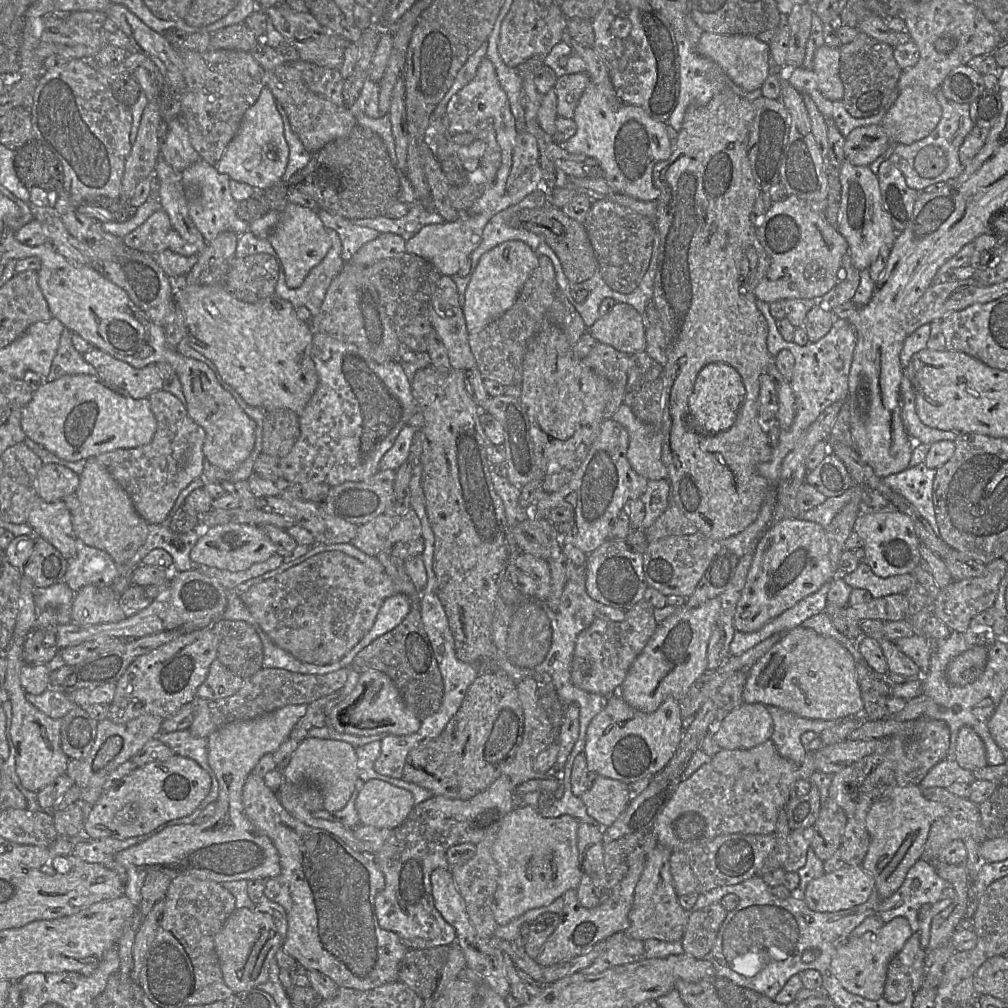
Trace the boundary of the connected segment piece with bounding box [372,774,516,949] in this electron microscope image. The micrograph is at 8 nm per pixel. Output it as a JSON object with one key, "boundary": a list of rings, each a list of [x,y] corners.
{"boundary":[[[506,775],[498,777],[488,788],[468,800],[433,796],[414,805],[406,820],[390,832],[383,846],[372,856],[385,877],[385,887],[375,900],[376,915],[380,926],[395,932],[408,949],[432,948],[456,943],[455,928],[437,910],[432,894],[430,876],[436,868],[450,868],[446,851],[449,847],[471,843],[478,844],[486,837],[497,834],[504,817],[515,808],[516,796]]]}

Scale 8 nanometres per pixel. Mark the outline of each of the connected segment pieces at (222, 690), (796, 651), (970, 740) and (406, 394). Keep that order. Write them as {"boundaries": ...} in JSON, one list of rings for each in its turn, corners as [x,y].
{"boundaries":[[[[217,658],[211,663],[205,681],[198,687],[196,696],[217,700],[238,692],[244,679],[234,674]]],[[[802,625],[783,634],[749,670],[742,692],[744,703],[762,703],[782,708],[797,716],[841,720],[863,713],[856,662],[835,638],[825,637]]],[[[963,726],[957,734],[955,761],[970,771],[988,765],[984,743],[971,727]]],[[[313,333],[311,358],[317,371],[318,384],[309,402],[298,415],[300,435],[297,441],[293,445],[290,452],[286,456],[279,459],[282,477],[289,483],[304,483],[311,481],[314,483],[325,483],[329,486],[337,486],[347,481],[364,481],[379,471],[379,463],[382,457],[394,445],[394,442],[400,431],[408,423],[411,410],[415,404],[415,399],[411,391],[411,384],[398,360],[377,363],[368,355],[361,353],[354,344],[347,343],[327,333]]]]}

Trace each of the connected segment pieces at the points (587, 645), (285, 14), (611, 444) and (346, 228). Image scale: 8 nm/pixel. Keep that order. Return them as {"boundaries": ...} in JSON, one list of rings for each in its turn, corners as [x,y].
{"boundaries":[[[[643,600],[628,610],[621,622],[596,618],[577,638],[571,666],[573,684],[583,691],[605,697],[618,693],[630,667],[659,626],[654,610],[651,604]]],[[[286,2],[266,8],[266,11],[274,28],[287,40],[295,39],[297,34],[326,31],[310,11],[297,11]]],[[[612,418],[604,419],[600,433],[592,444],[586,458],[574,471],[570,482],[557,492],[546,494],[536,502],[536,518],[547,519],[551,510],[558,507],[572,512],[572,530],[562,538],[562,544],[573,545],[587,555],[604,544],[617,521],[620,512],[632,500],[641,499],[648,481],[639,475],[627,459],[628,432]]],[[[322,208],[317,211],[326,228],[332,229],[342,242],[342,259],[347,262],[366,243],[376,239],[381,233],[369,227],[355,224],[339,215],[330,214]]]]}

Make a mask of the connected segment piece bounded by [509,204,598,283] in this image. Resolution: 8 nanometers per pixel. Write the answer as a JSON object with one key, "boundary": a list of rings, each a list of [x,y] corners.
{"boundary":[[[553,205],[523,209],[509,220],[509,225],[538,234],[558,256],[565,276],[572,283],[581,283],[591,278],[598,269],[597,259],[585,227],[580,222],[565,215]]]}

